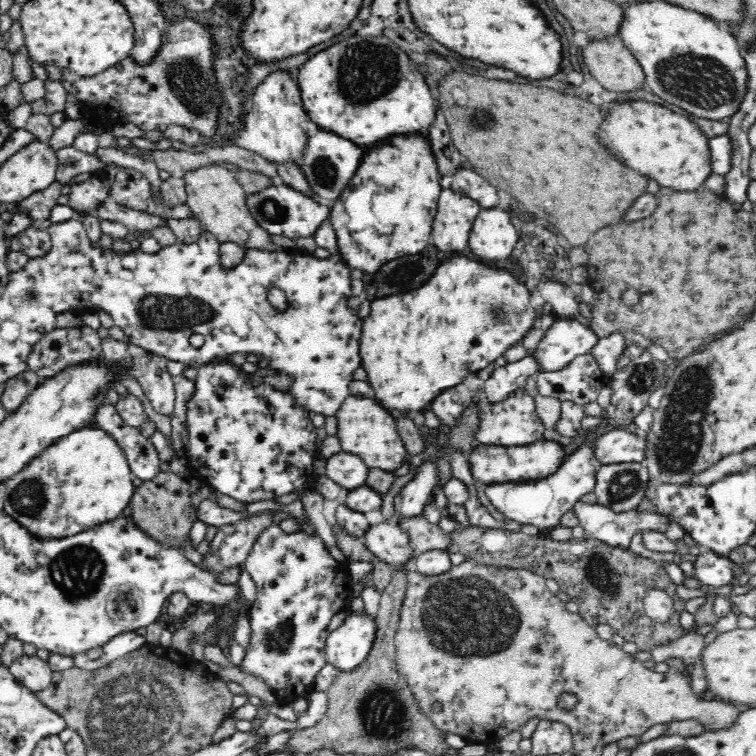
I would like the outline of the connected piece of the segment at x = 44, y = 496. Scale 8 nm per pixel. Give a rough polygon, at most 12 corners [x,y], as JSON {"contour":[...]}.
{"contour":[[106,432],[64,436],[5,482],[4,513],[60,540],[134,484]]}

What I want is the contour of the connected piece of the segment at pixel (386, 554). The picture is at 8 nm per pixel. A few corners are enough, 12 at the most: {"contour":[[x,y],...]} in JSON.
{"contour":[[395,520],[368,524],[361,538],[394,566],[414,555]]}

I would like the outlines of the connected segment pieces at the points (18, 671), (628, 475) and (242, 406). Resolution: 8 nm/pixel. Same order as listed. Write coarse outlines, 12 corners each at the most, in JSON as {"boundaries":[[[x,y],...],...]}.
{"boundaries":[[[20,656],[10,673],[34,693],[52,680],[49,662]],[[641,462],[602,465],[596,503],[614,512],[638,508],[651,480]],[[198,368],[189,469],[245,504],[317,478],[290,393]]]}

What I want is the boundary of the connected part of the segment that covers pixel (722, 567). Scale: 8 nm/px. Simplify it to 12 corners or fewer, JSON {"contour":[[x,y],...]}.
{"contour":[[700,550],[694,574],[719,587],[733,580],[732,560]]}

